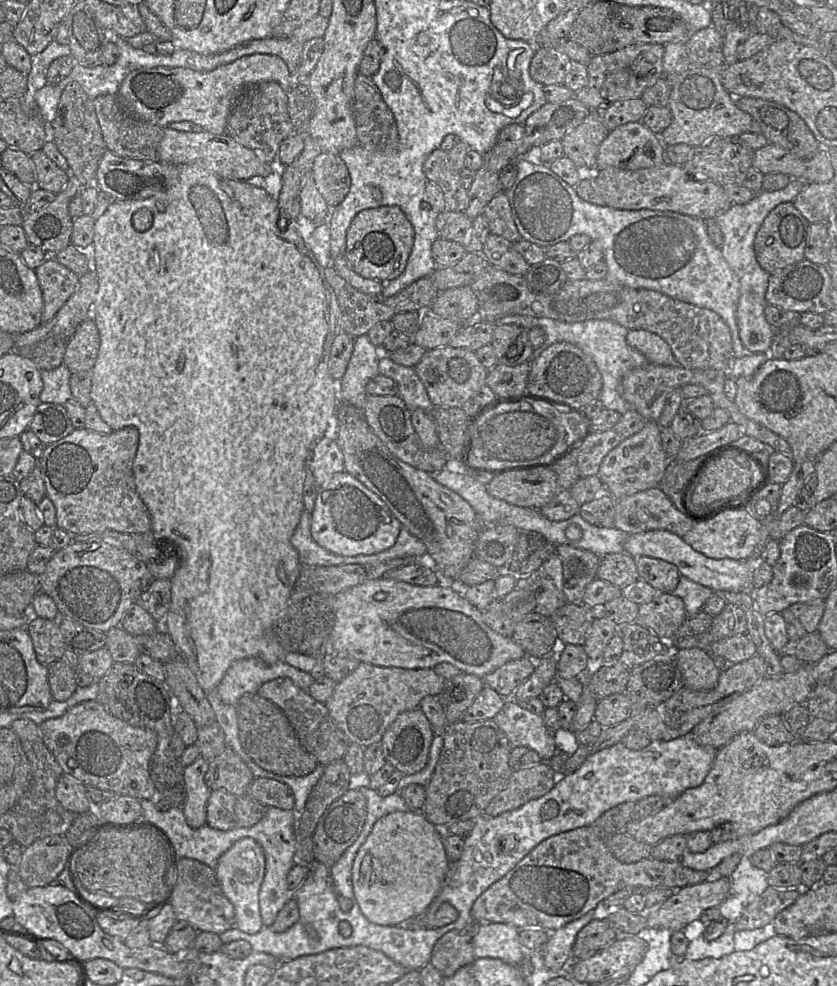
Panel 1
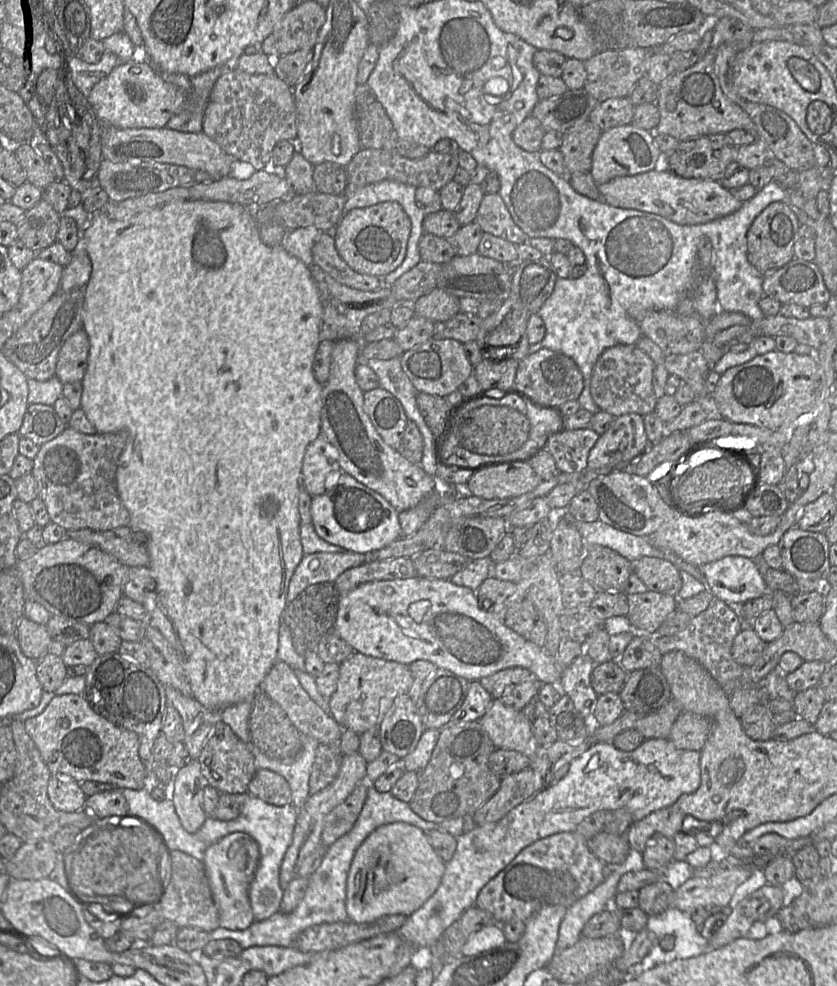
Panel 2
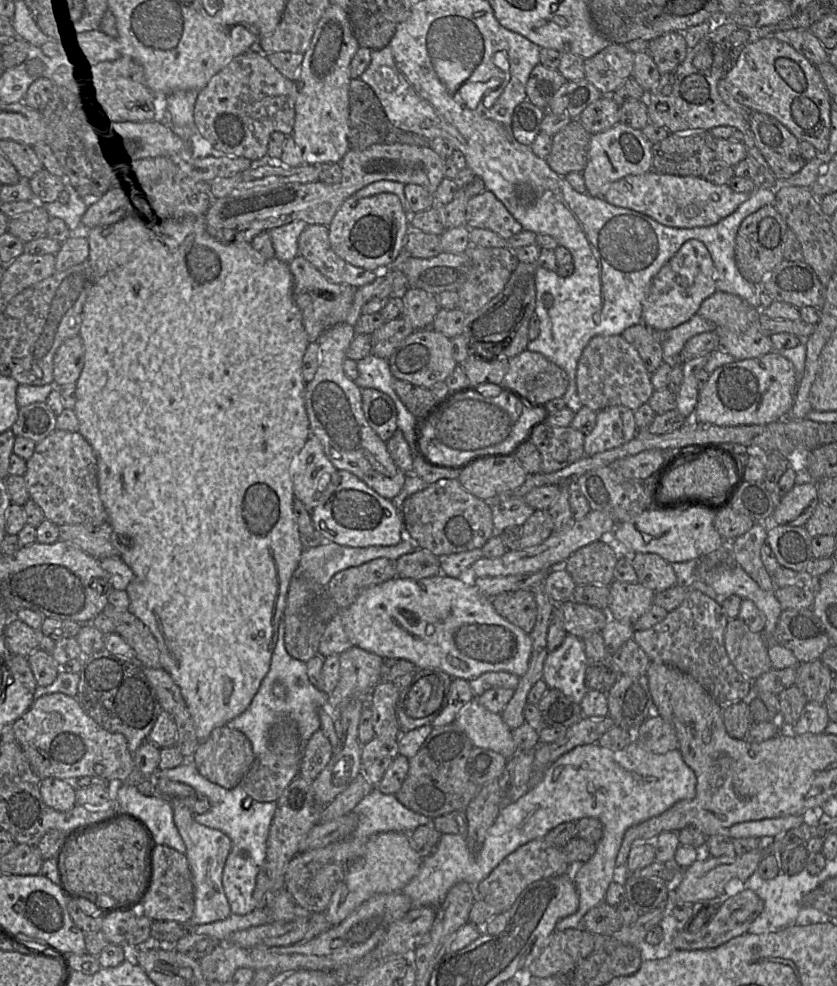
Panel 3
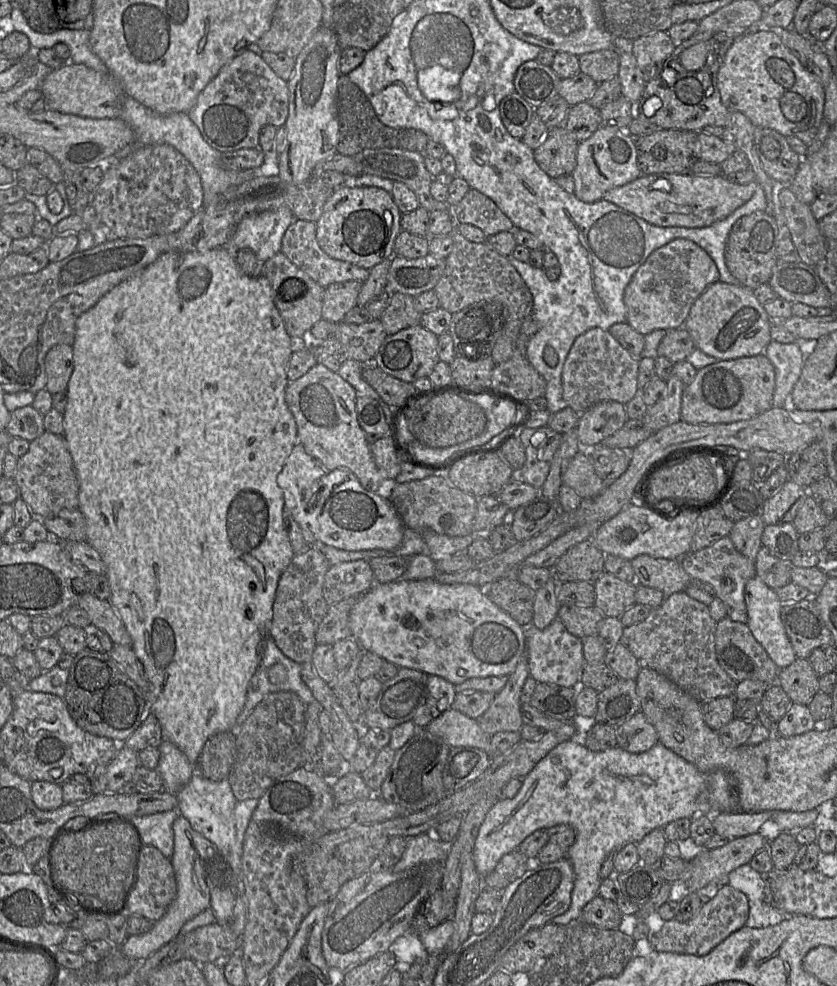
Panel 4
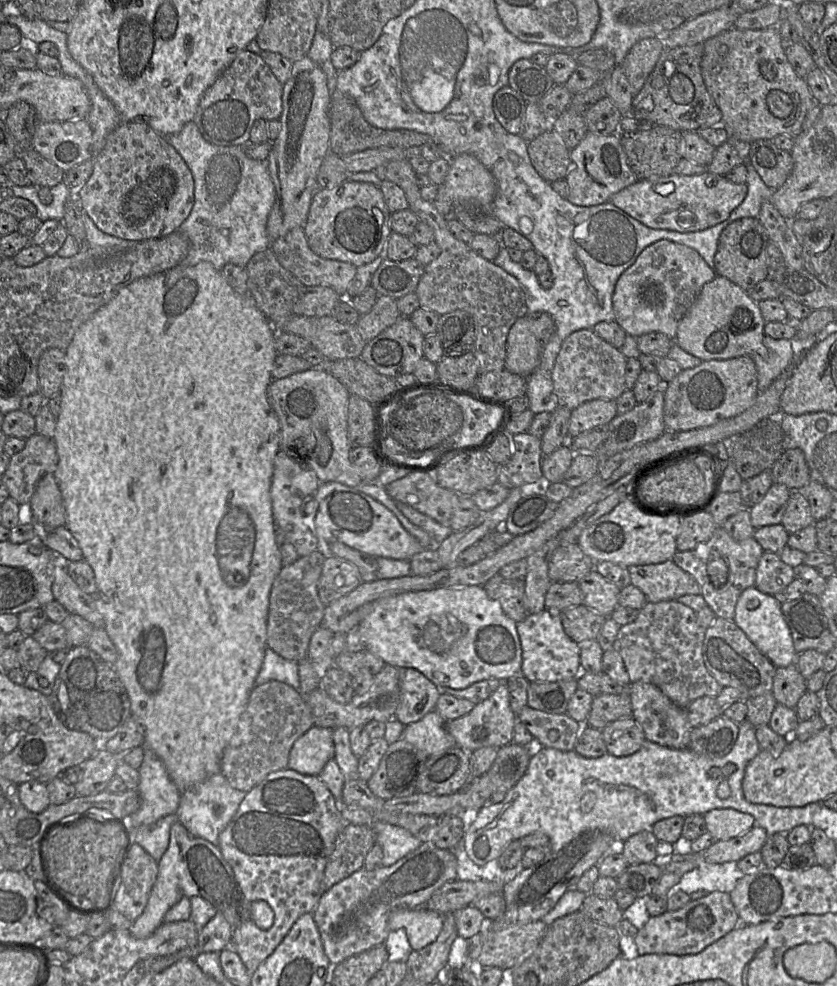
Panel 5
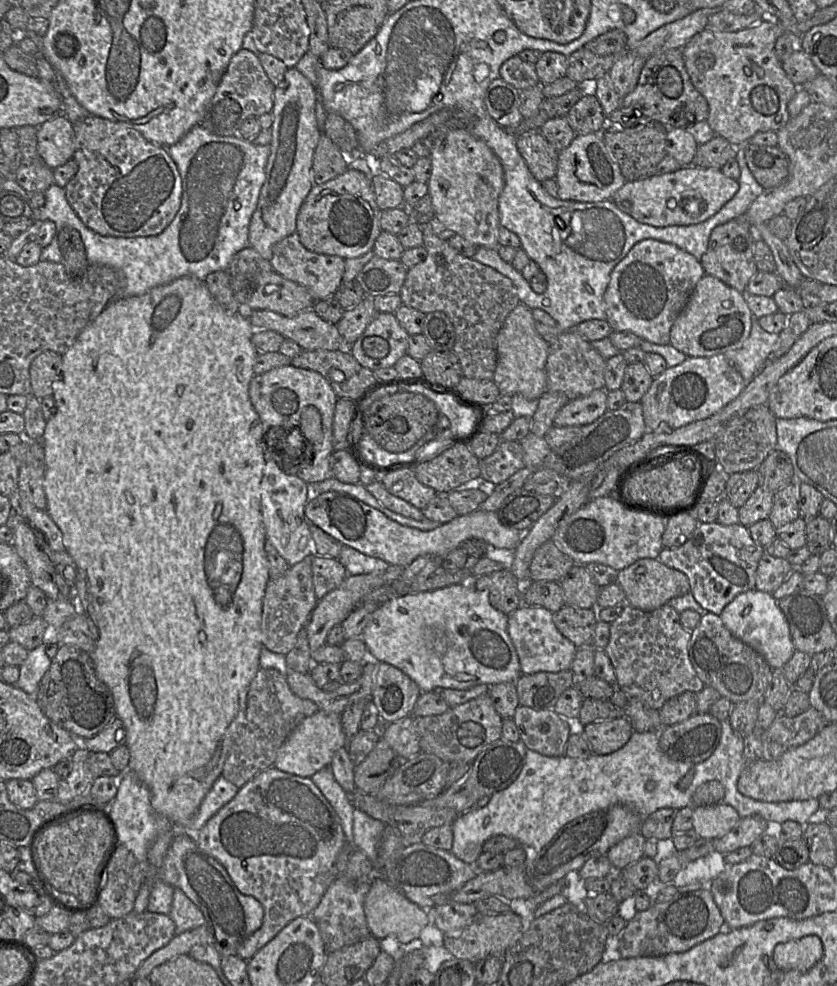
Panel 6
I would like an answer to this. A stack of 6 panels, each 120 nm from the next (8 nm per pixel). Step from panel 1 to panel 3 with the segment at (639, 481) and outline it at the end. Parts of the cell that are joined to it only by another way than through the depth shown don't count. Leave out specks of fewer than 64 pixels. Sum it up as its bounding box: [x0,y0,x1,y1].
[584,406,639,456]

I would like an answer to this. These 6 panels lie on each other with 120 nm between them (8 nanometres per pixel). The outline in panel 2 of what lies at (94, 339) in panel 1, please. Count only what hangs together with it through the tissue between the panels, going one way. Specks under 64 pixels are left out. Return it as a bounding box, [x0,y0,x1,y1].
[56,329,89,384]

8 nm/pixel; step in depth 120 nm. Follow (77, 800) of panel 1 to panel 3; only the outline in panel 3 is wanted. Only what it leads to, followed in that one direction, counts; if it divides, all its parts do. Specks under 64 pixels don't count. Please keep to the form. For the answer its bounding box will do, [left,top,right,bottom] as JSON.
[40,778,76,812]

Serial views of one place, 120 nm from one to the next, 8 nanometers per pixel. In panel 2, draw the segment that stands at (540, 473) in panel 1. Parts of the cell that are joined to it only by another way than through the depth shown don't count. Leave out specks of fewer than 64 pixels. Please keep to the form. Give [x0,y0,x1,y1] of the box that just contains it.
[467,461,541,500]

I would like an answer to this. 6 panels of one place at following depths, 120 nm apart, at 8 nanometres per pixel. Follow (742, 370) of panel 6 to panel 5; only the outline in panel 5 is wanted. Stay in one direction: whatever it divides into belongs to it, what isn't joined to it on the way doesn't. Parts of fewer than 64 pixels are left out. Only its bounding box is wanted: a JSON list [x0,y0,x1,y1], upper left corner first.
[748,334,795,393]

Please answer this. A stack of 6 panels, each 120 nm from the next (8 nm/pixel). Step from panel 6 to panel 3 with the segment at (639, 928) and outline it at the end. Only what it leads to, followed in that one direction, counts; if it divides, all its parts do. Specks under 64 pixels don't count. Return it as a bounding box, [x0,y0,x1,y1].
[673,889,764,950]

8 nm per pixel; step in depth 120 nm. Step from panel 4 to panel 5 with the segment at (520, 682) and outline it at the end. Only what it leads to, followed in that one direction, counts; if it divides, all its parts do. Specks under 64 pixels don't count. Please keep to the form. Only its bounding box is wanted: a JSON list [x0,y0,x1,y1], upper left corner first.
[445,682,517,752]

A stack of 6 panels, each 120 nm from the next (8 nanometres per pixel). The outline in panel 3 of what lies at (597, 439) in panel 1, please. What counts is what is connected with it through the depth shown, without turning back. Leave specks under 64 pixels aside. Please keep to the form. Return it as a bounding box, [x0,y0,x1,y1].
[529,423,585,473]

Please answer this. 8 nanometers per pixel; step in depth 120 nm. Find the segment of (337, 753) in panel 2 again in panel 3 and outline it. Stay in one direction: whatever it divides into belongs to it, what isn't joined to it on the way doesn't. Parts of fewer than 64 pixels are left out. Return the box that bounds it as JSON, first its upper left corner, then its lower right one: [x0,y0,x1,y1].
[299,729,334,783]

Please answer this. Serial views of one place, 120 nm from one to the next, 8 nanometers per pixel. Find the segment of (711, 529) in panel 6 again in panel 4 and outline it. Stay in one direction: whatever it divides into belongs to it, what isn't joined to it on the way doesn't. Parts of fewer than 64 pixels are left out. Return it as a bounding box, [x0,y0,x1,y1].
[681,536,756,624]

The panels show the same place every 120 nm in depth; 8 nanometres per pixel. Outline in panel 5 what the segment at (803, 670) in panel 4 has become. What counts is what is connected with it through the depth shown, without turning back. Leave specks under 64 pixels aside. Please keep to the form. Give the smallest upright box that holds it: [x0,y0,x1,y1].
[772,664,807,708]

